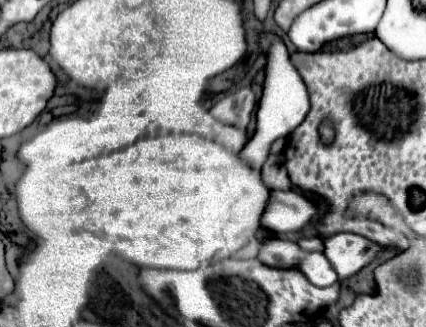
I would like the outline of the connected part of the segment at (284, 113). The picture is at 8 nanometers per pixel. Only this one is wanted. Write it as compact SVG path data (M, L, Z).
M275 42L269 48L269 58L267 58L267 74L265 74L265 84L263 84L263 96L259 100L257 108L257 128L255 136L251 142L241 150L241 158L251 166L251 168L261 168L263 162L269 156L269 146L273 140L279 136L289 136L307 116L311 104L309 104L309 94L307 86L303 84L297 68L289 60L289 52L283 42Z

